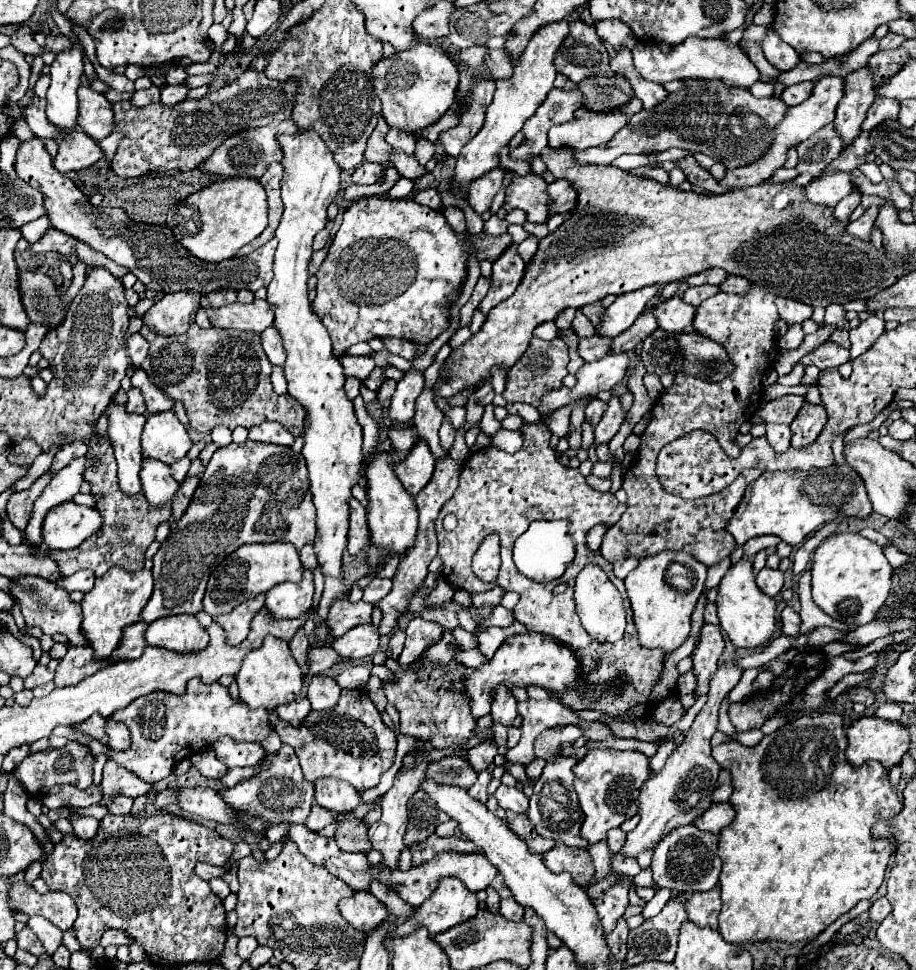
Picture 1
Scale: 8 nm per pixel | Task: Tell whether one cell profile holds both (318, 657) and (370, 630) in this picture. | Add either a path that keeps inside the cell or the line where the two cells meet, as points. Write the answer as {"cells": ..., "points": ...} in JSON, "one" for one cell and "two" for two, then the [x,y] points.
{"cells":"two","points":[[331,645],[333,647],[333,650],[335,650],[335,652],[337,652],[339,656],[348,658],[349,660]]}

